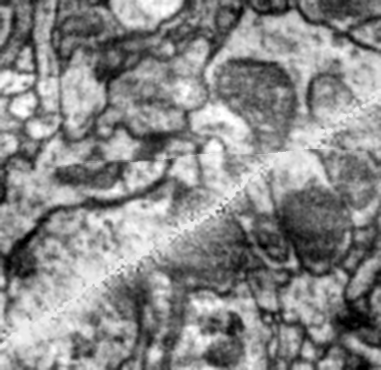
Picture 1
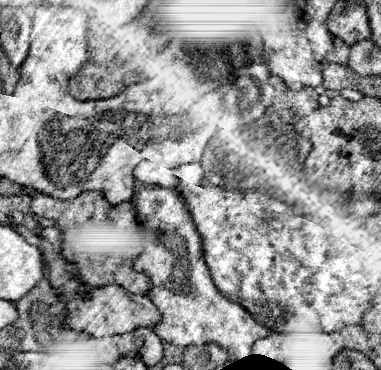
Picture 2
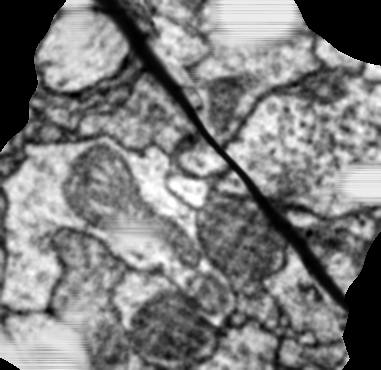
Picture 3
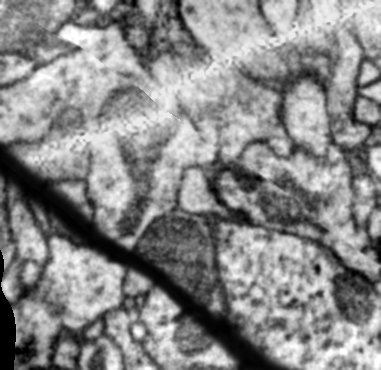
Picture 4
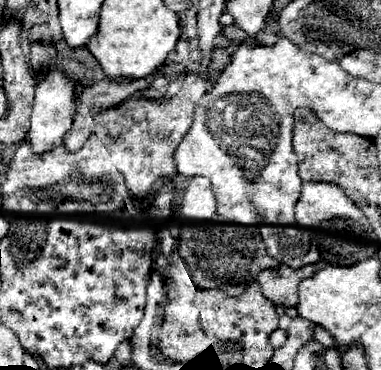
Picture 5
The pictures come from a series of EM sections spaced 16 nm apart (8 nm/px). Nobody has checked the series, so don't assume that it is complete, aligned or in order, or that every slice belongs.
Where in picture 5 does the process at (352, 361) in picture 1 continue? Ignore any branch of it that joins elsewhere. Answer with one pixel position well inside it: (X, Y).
(355, 366)

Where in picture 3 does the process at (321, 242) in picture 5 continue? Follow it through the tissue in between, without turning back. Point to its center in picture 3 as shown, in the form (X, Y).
(167, 329)

